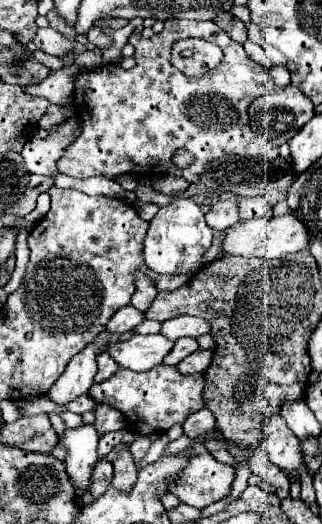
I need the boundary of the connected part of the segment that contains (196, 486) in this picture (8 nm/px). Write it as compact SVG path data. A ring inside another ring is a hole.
M195 444L181 454L191 454L189 464L179 472L177 480L171 482L169 490L183 504L205 508L231 492L235 480L235 468L217 462L205 446Z

